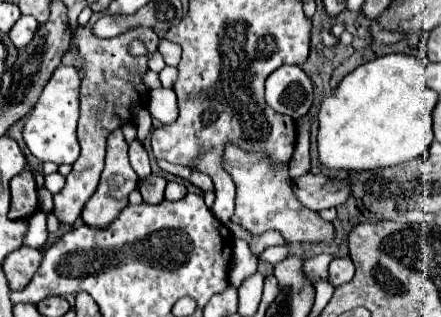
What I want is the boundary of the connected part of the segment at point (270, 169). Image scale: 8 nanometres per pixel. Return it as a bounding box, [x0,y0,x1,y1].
[222,143,334,243]

